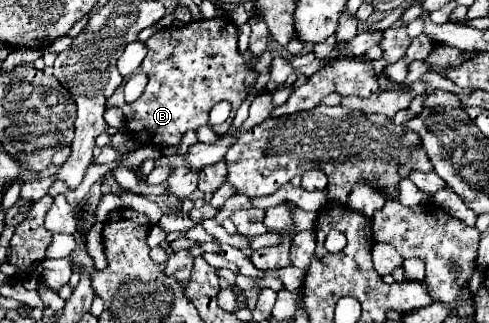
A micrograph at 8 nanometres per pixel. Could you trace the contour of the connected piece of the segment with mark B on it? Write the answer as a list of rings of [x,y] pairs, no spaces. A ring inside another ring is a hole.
[[[231,17],[201,19],[177,29],[159,29],[145,41],[147,57],[137,69],[137,73],[145,73],[149,77],[145,91],[137,101],[125,103],[125,78],[109,97],[105,107],[117,107],[123,111],[125,131],[131,141],[155,149],[177,145],[185,131],[209,125],[211,107],[223,99],[231,103],[233,109],[229,117],[233,119],[241,101],[247,97],[249,85],[253,85],[257,79],[257,73],[245,65],[237,49],[237,37],[239,29]]]

